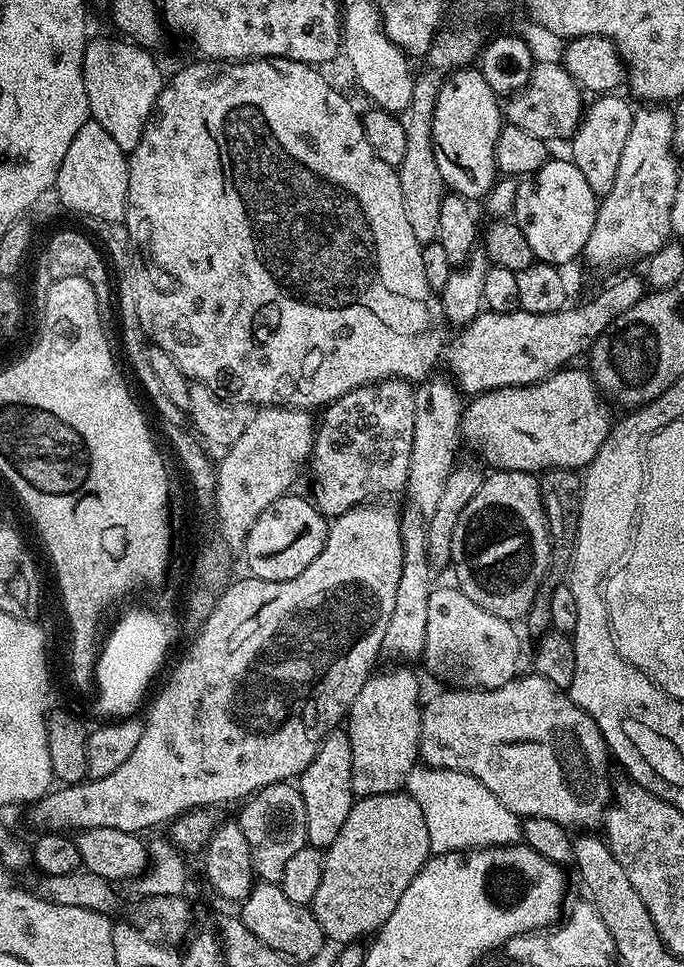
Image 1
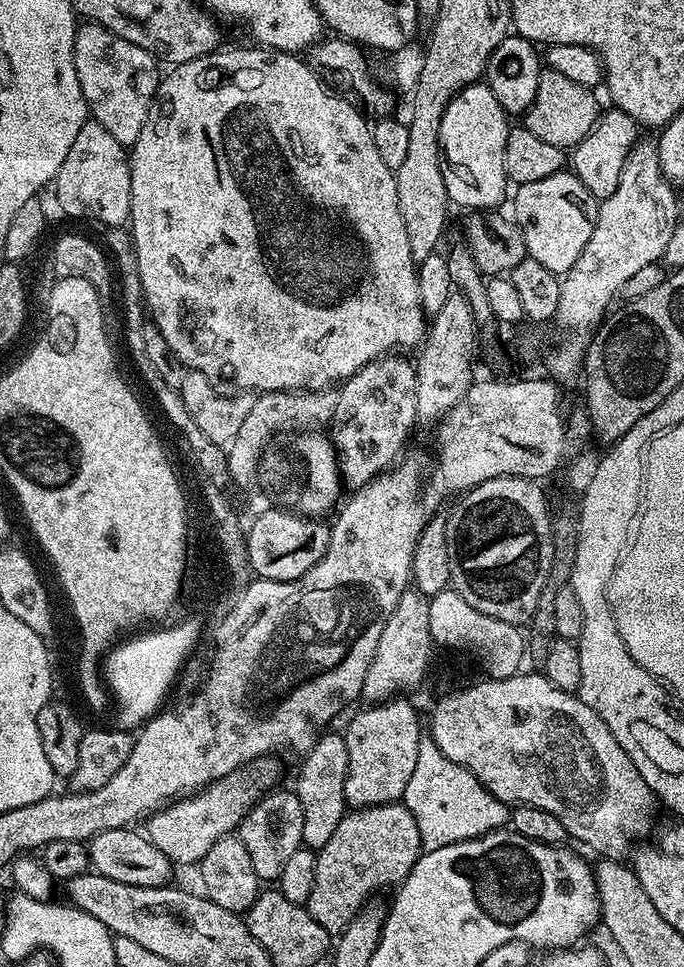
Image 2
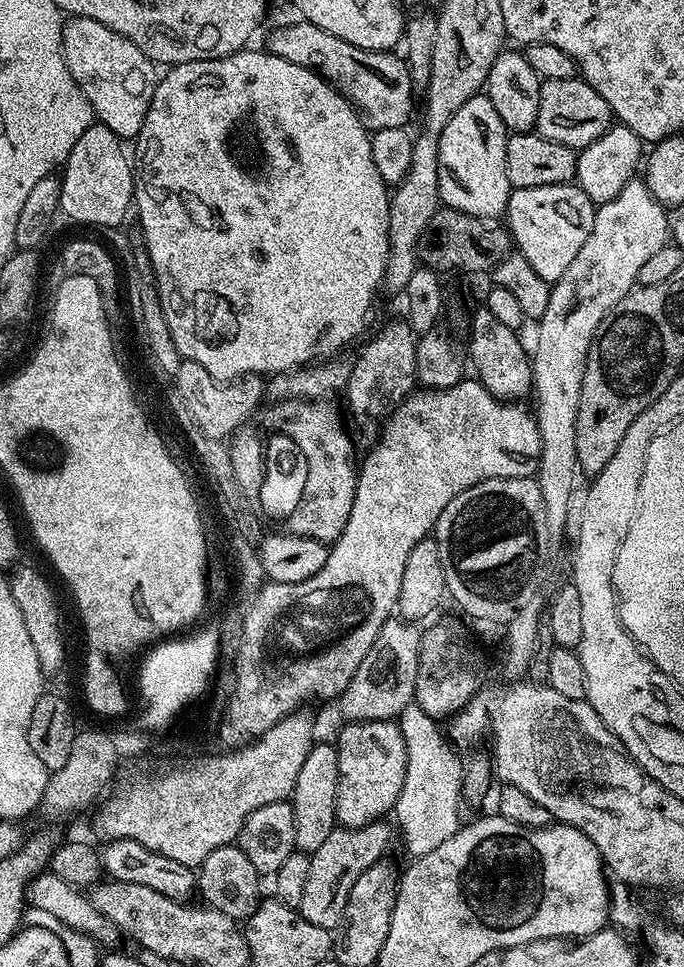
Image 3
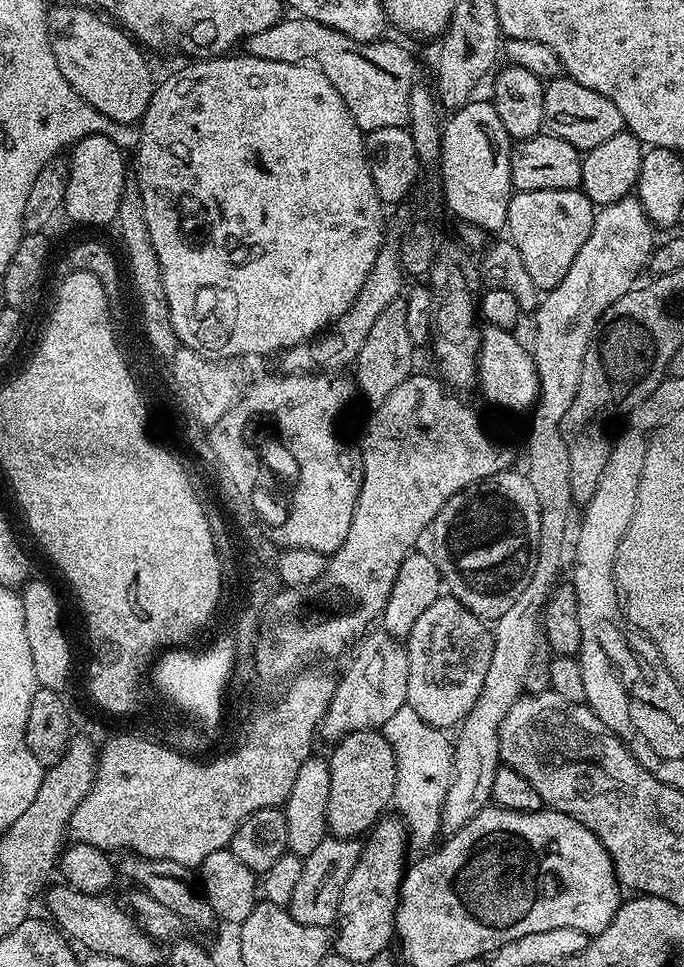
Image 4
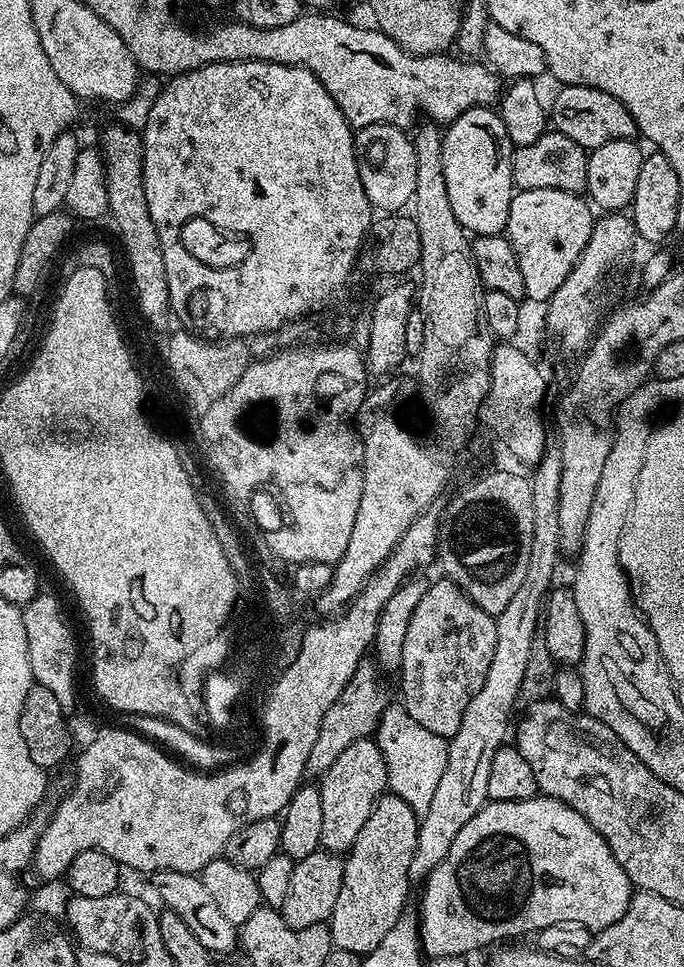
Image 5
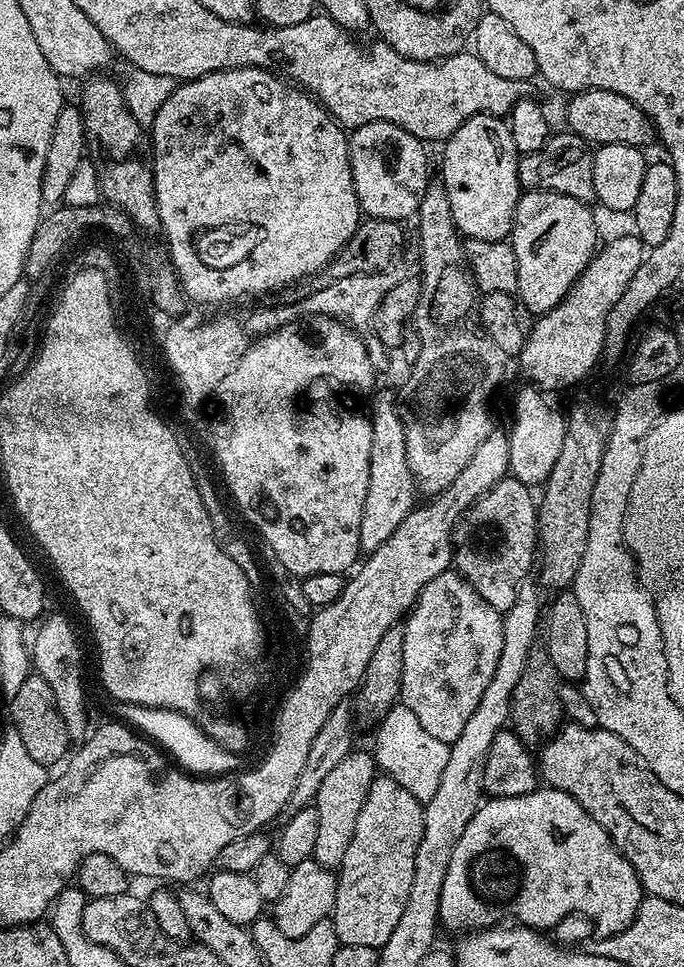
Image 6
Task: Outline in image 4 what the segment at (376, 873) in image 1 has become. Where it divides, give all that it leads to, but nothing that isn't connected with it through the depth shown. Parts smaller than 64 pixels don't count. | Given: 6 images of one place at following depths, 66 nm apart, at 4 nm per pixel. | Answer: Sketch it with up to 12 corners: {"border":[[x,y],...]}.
{"border":[[331,834],[303,857],[287,906],[302,926],[331,929],[359,839]]}

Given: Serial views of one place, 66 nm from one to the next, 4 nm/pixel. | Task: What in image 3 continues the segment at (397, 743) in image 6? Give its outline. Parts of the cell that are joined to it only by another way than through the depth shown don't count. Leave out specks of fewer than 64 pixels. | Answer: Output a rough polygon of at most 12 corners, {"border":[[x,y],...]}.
{"border":[[401,710],[394,824],[415,858],[462,827],[464,766],[437,717]]}

